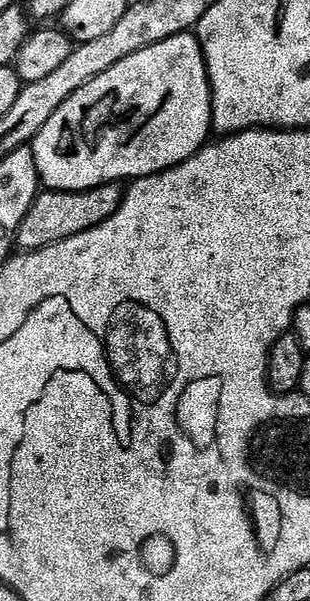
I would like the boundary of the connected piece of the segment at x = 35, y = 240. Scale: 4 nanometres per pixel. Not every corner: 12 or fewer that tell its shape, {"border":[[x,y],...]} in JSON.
{"border":[[119,182],[37,194],[17,247],[24,252],[90,232],[118,212]]}

